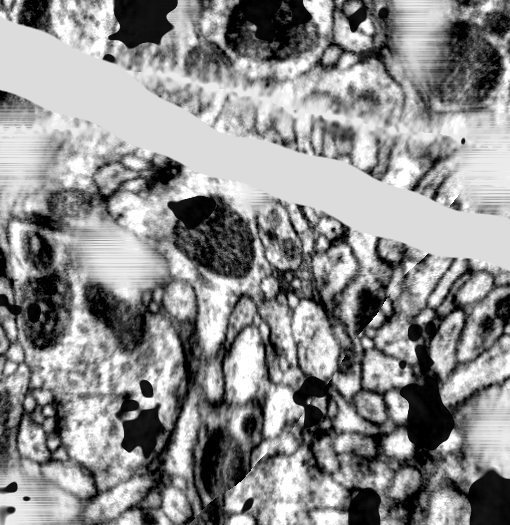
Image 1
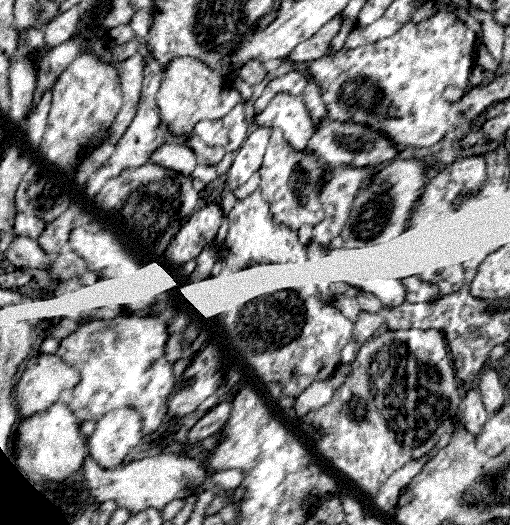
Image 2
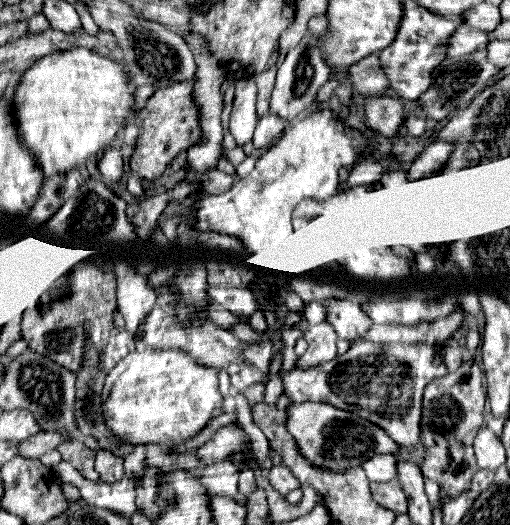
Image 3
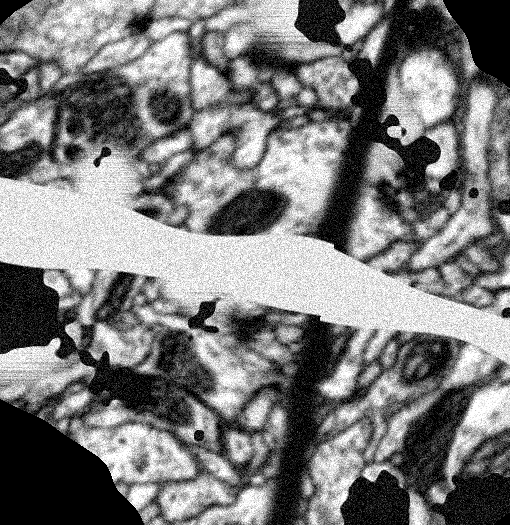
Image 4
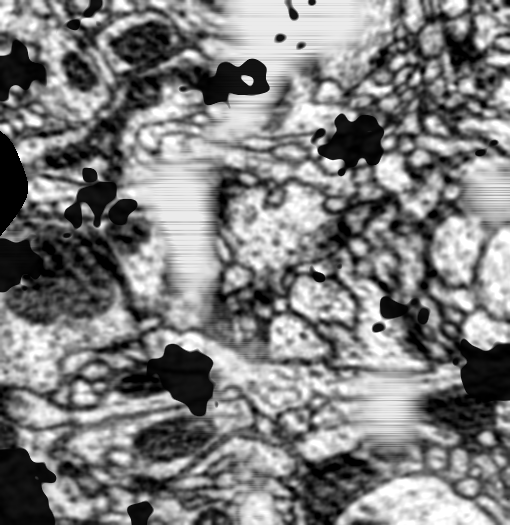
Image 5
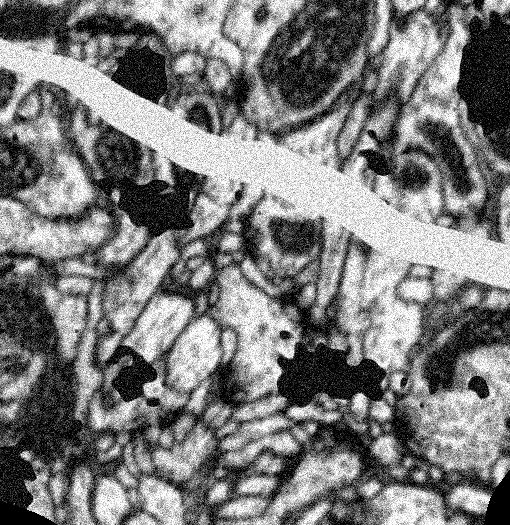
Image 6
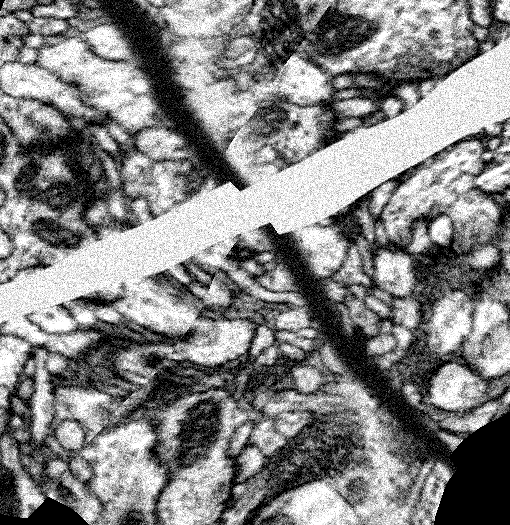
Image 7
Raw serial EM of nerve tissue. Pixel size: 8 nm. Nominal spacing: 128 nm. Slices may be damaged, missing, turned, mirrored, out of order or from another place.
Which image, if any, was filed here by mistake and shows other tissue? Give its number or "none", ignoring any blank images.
3

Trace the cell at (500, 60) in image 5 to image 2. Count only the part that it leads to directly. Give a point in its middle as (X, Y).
(404, 391)

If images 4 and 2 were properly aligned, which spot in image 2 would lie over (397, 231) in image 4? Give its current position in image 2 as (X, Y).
(87, 268)

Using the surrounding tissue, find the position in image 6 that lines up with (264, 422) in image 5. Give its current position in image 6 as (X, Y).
(103, 259)

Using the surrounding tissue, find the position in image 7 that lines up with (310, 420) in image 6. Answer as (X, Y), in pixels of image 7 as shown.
(367, 201)

